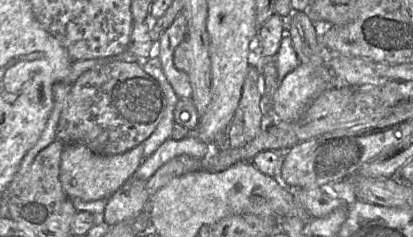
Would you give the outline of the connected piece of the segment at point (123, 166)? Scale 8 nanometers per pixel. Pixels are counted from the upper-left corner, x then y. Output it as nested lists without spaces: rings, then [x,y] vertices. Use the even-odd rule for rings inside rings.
[[[143,143],[117,155],[99,155],[85,145],[70,144],[64,146],[61,153],[59,178],[64,192],[70,198],[83,201],[109,198],[135,173],[142,161]]]

